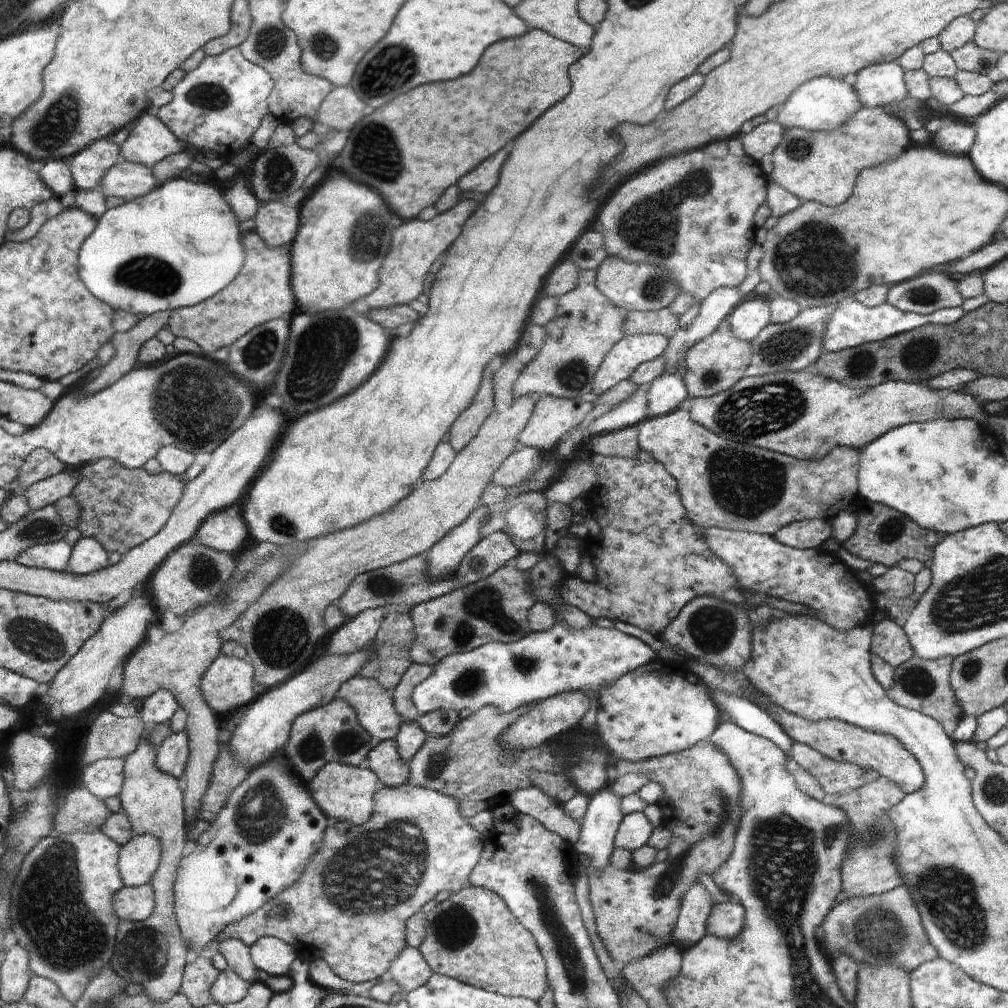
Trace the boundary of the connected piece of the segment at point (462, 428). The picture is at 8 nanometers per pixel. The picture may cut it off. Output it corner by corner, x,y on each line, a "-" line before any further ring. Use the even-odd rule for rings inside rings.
484,376
476,400
459,416
450,431
450,444
456,454
463,450
478,434
480,427
495,410
495,387
490,376

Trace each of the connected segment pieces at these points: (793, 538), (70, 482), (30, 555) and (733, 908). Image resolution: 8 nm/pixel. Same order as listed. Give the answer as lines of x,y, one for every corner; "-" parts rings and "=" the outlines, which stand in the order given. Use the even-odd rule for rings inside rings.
802,520
782,527
775,534
780,544
792,548
818,549
830,539
832,524
826,520
=
61,472
31,486
24,492
32,511
42,510
55,505
67,496
73,496
74,490
80,484
79,472
=
66,540
36,544
20,554
18,562
32,568
52,569
66,572
70,568
75,548
=
724,902
715,904
706,920
706,934
732,940
740,936
744,928
745,910
743,904

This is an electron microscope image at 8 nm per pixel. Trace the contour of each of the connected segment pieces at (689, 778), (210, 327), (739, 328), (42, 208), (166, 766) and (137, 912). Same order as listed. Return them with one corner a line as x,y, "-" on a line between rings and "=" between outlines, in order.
711,740
695,744
686,751
676,754
667,754
655,759
642,760
642,762
626,762
617,759
615,762
617,774
622,776
630,772
642,772
650,778
651,782
658,782
664,788
662,798
657,802
661,807
664,826
672,832
670,846
666,848
668,858
661,863
651,864
647,869
633,871
620,870
612,865
596,870
588,867
588,900
594,914
596,932
610,954
612,960
619,965
622,962
632,962
635,958
650,955
658,947
669,945
672,931
679,920
683,899
686,894
698,883
698,876
706,876
717,872
731,855
734,854
736,832
739,831
742,806
740,806
740,775
735,765
728,760
728,756
720,752
=
256,231
244,232
244,249
248,247
247,262
236,280
218,295
190,308
173,311
168,328
178,337
196,342
204,353
214,354
226,346
236,344
252,328
267,323
272,318
284,318
294,310
290,292
290,247
285,244
272,248
=
760,298
738,304
728,319
735,336
751,342
770,323
769,299
=
60,195
52,197
50,200
35,206
32,212
30,224
22,230
10,230
7,233
7,240
12,242
26,243
32,240
41,230
42,227
52,218
60,216
66,210
62,197
=
188,730
174,733
159,748
160,768
178,779
182,778
187,772
188,763
192,756
191,737
=
151,883
138,886
138,888
125,886
116,895
115,907
122,920
134,920
134,922
148,920
156,910
156,890
154,890

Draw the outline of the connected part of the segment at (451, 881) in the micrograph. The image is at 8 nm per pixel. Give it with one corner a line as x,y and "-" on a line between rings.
408,782
398,787
383,787
375,795
375,812
370,820
367,820
364,824
358,824
358,826
340,820
331,821
327,826
326,834
323,836
323,842
320,843
319,850
307,863
306,870
302,872
299,879
294,884
290,884
288,888
284,888
284,891
280,892
273,899
267,900
258,911
254,911
251,915
244,916
243,919
236,920
235,923
230,924
223,934
219,936
218,940
222,938
237,938
250,947
262,936
272,936
293,946
298,956
306,956
311,960
312,958
322,958
336,976
339,976
342,980
352,982
352,984
360,984
376,978
385,978
395,964
395,960
407,948
407,919
410,919
412,915
418,912
426,902
430,902
438,892
444,892
444,890
446,892
456,892
456,890
460,890
464,886
469,886
468,876
478,866
478,862
482,858
480,854
483,854
482,834
476,832
468,824
468,817
463,816
461,802
456,797

